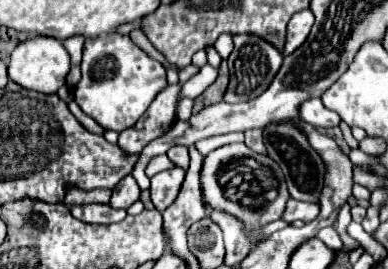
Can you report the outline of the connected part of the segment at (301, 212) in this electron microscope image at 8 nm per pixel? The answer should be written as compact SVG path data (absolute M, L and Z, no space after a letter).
M289 200L287 202L287 214L283 214L285 222L295 222L295 220L303 220L303 222L313 222L319 216L319 204L311 204L311 202L297 202L297 200Z

